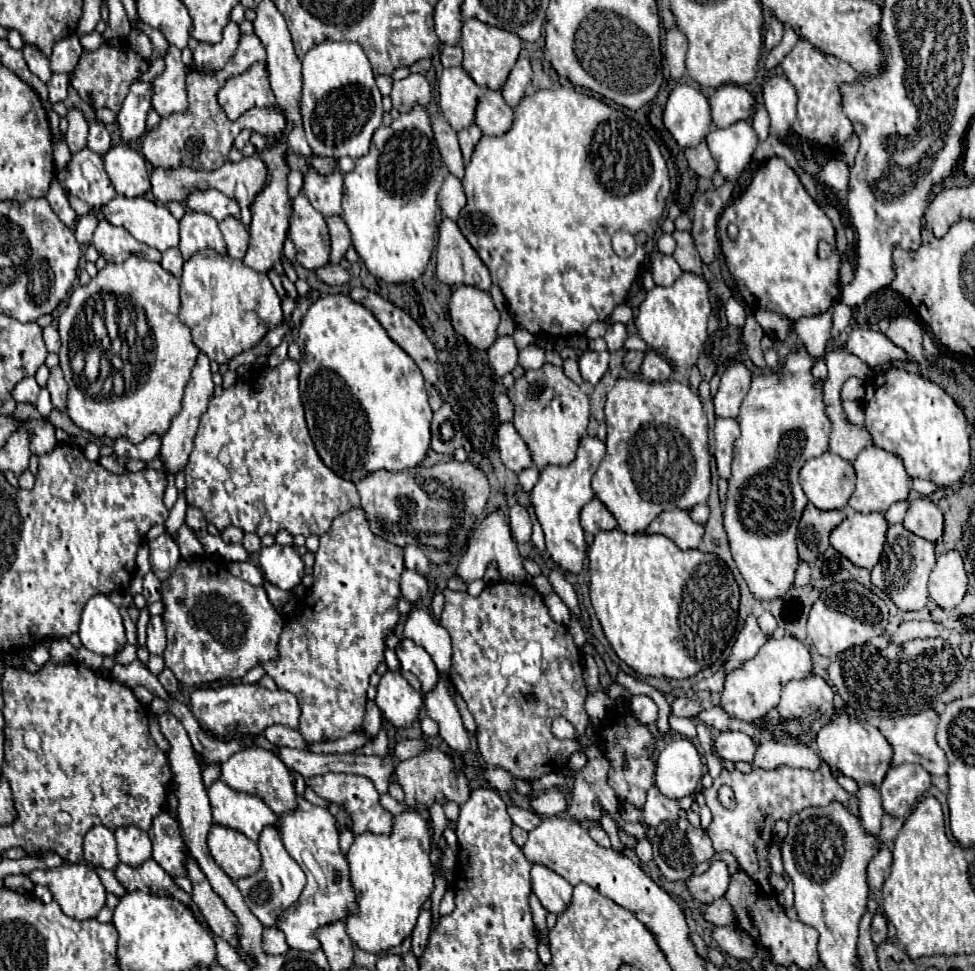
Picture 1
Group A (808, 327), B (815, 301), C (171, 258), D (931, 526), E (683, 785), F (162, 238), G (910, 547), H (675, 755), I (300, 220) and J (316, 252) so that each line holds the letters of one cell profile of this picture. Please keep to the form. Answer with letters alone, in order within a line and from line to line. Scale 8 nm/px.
A
B
C
D
E H
F
G
I J

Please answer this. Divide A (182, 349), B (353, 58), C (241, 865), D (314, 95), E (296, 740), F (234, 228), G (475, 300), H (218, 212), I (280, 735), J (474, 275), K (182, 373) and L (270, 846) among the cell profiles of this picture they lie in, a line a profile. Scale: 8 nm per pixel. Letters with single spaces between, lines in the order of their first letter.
A K
B D
C
E I
F
G
H
J
L

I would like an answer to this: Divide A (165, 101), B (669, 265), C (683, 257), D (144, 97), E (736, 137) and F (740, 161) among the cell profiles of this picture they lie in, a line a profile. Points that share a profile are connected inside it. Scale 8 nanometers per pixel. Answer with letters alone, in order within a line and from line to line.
A
B
C
D
E F

